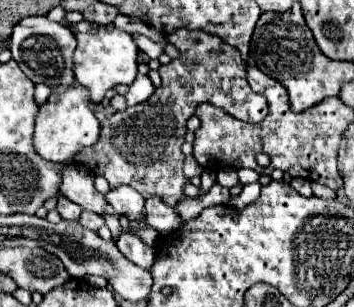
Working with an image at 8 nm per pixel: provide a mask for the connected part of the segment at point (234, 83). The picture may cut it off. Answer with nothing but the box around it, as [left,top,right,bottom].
[74,28,268,210]

